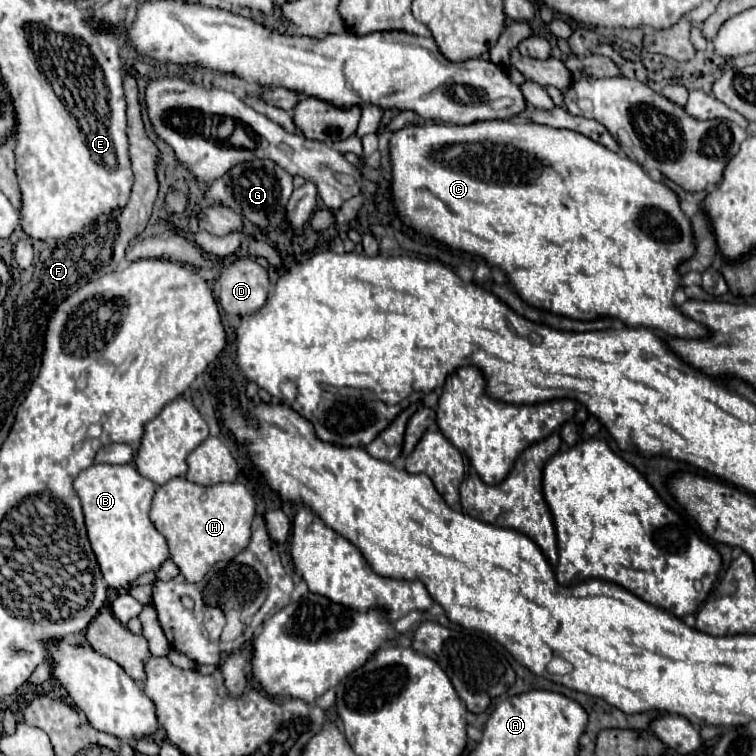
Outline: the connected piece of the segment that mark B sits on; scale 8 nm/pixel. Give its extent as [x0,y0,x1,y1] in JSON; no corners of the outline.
[73,464,169,588]

